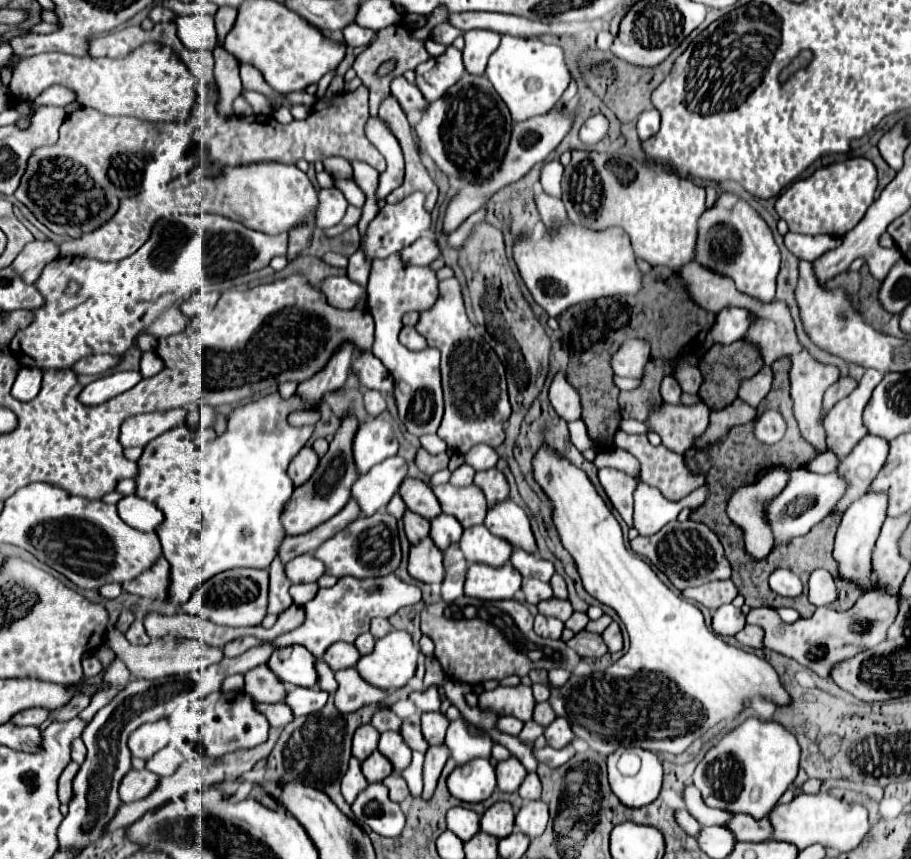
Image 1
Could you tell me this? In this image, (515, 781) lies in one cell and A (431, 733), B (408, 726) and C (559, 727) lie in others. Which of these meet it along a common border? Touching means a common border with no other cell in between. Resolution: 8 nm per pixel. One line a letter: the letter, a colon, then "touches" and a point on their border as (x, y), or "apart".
A: apart
B: apart
C: apart

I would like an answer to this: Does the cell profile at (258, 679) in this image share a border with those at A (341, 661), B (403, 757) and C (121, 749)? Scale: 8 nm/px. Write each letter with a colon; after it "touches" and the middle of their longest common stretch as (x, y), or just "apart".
A: apart
B: apart
C: touches (254, 666)

